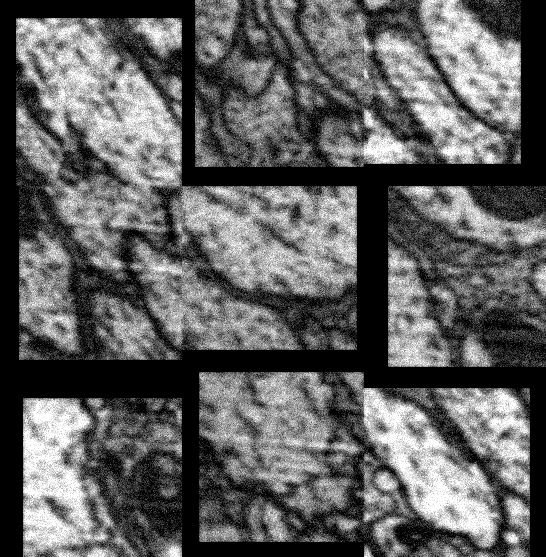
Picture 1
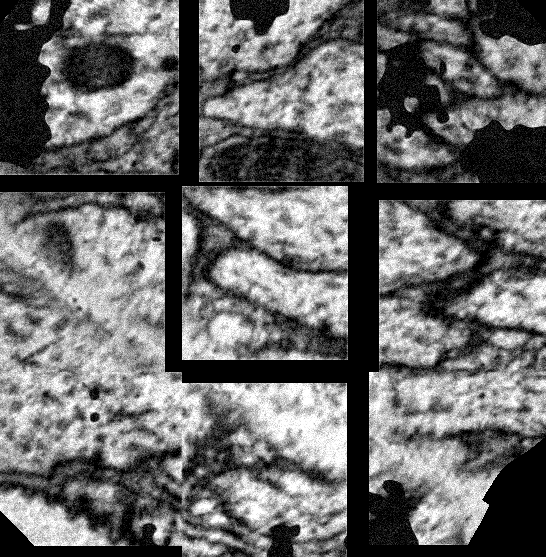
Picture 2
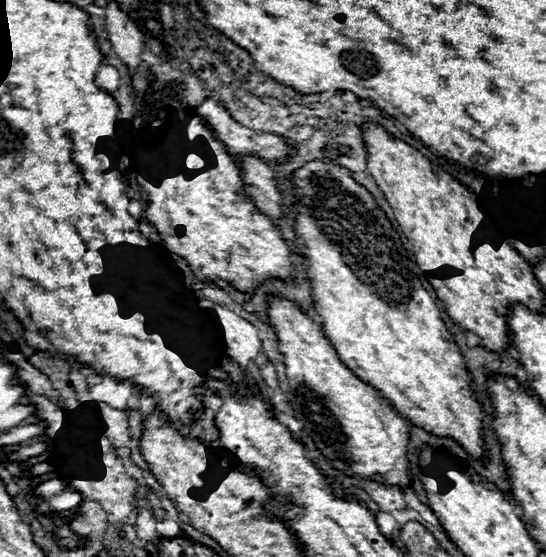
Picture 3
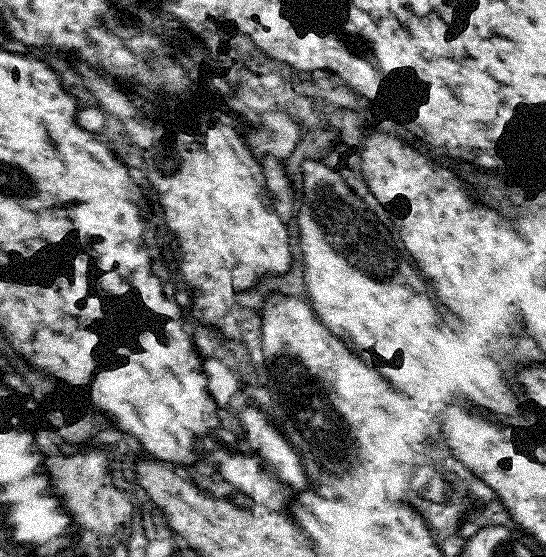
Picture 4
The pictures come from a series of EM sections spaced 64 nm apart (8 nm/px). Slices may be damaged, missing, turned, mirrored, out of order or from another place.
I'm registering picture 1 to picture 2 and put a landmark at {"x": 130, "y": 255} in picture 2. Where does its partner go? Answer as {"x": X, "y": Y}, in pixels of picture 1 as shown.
{"x": 406, "y": 342}

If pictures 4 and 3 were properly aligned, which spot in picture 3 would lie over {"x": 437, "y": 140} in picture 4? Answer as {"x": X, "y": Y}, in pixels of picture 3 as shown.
{"x": 443, "y": 150}

